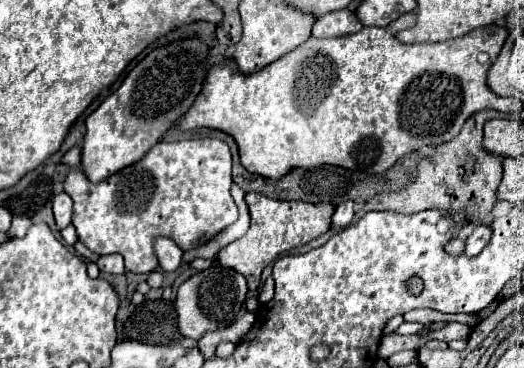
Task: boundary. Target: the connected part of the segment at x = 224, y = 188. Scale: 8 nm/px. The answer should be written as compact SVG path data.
M198 138L184 142L160 142L140 162L120 170L118 174L92 184L82 170L70 170L64 180L64 192L74 200L72 224L80 242L96 254L122 254L126 272L150 274L158 270L154 254L154 240L158 236L174 240L184 252L210 242L218 232L238 220L238 208L230 196L232 186L232 156L230 148L222 140Z

